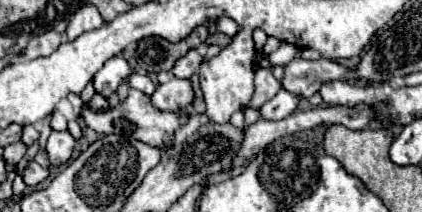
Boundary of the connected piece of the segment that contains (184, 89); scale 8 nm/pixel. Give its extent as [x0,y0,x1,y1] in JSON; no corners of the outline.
[150,77,194,111]

